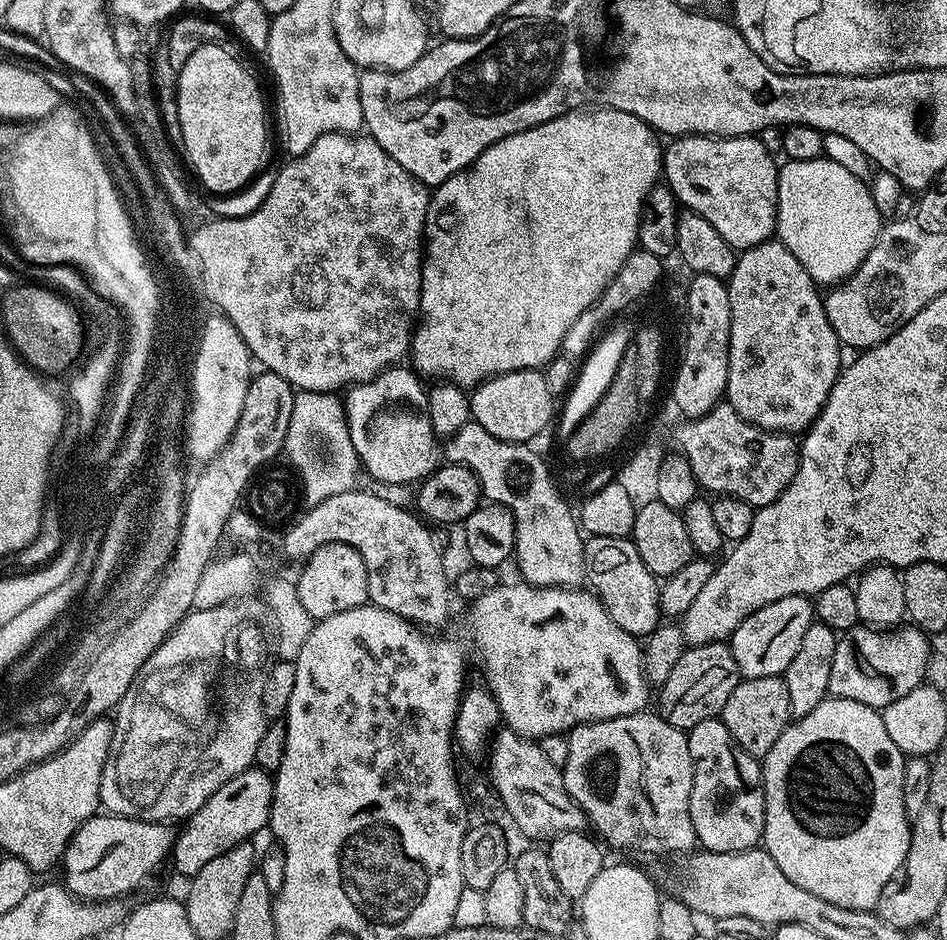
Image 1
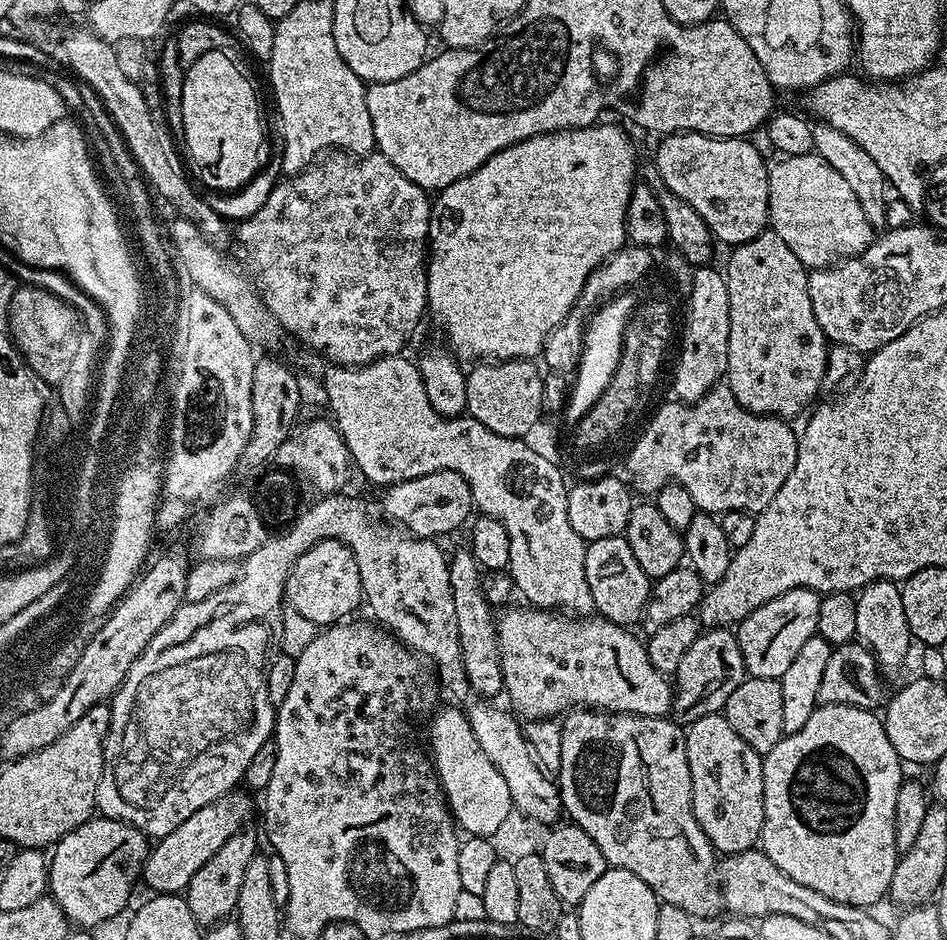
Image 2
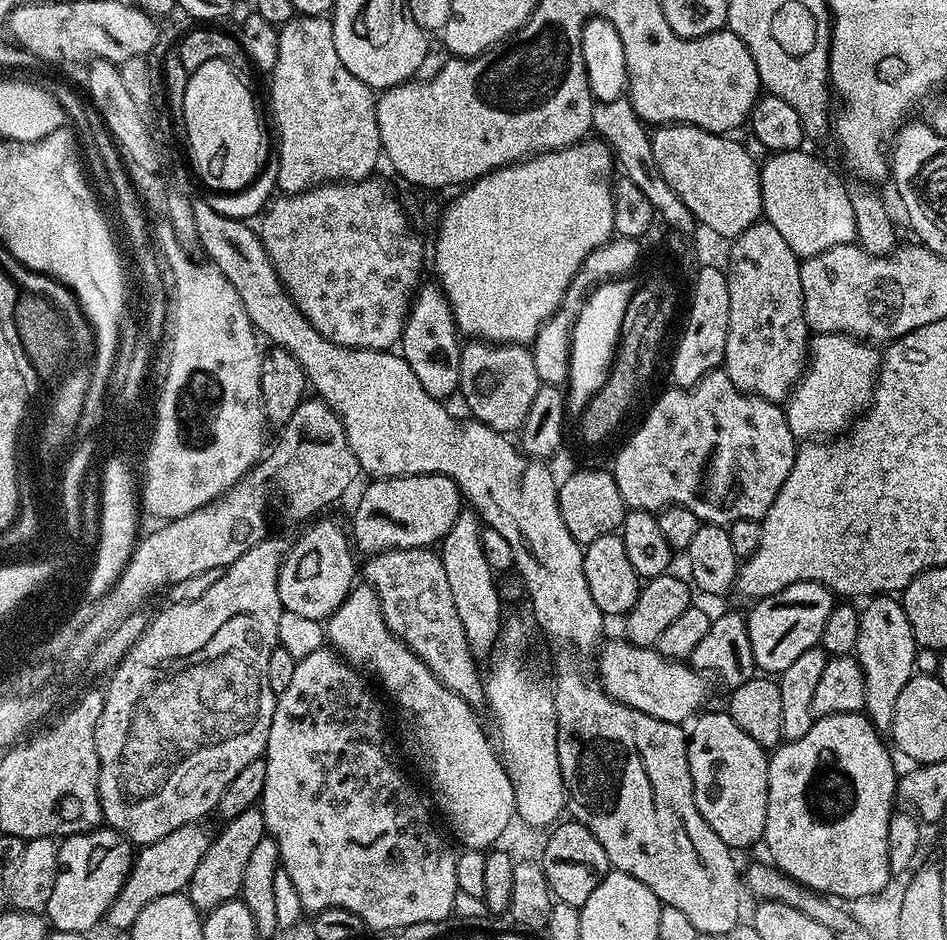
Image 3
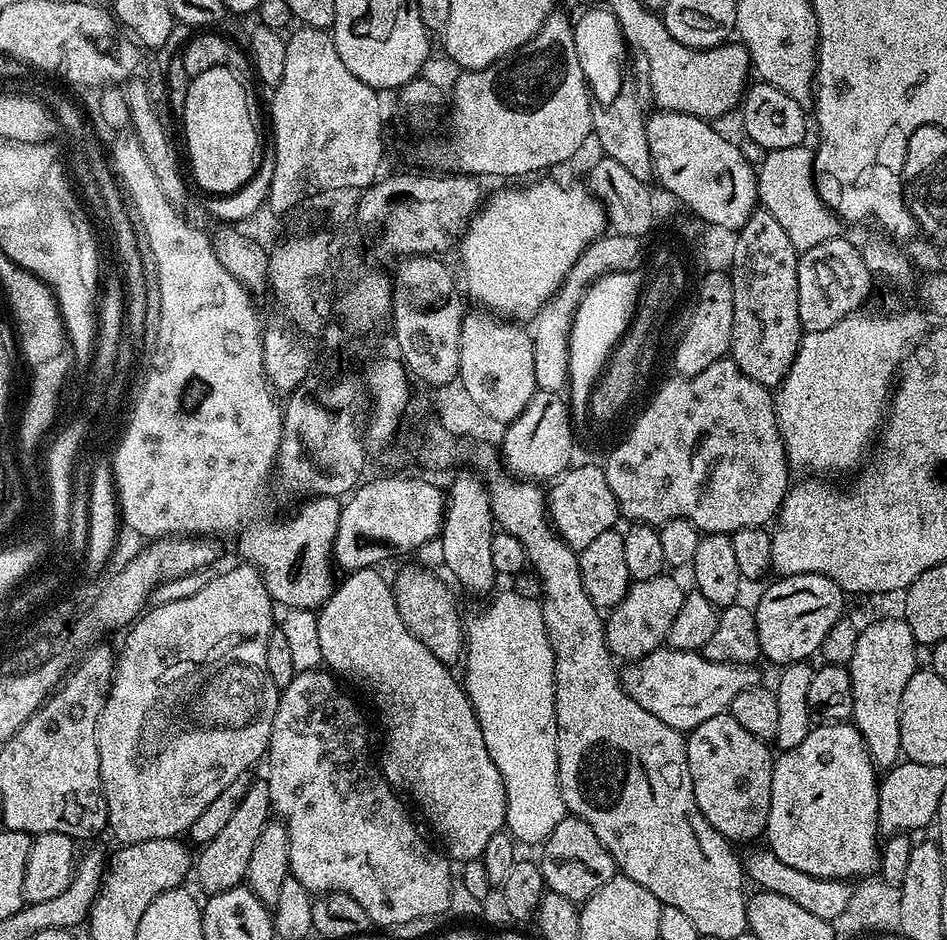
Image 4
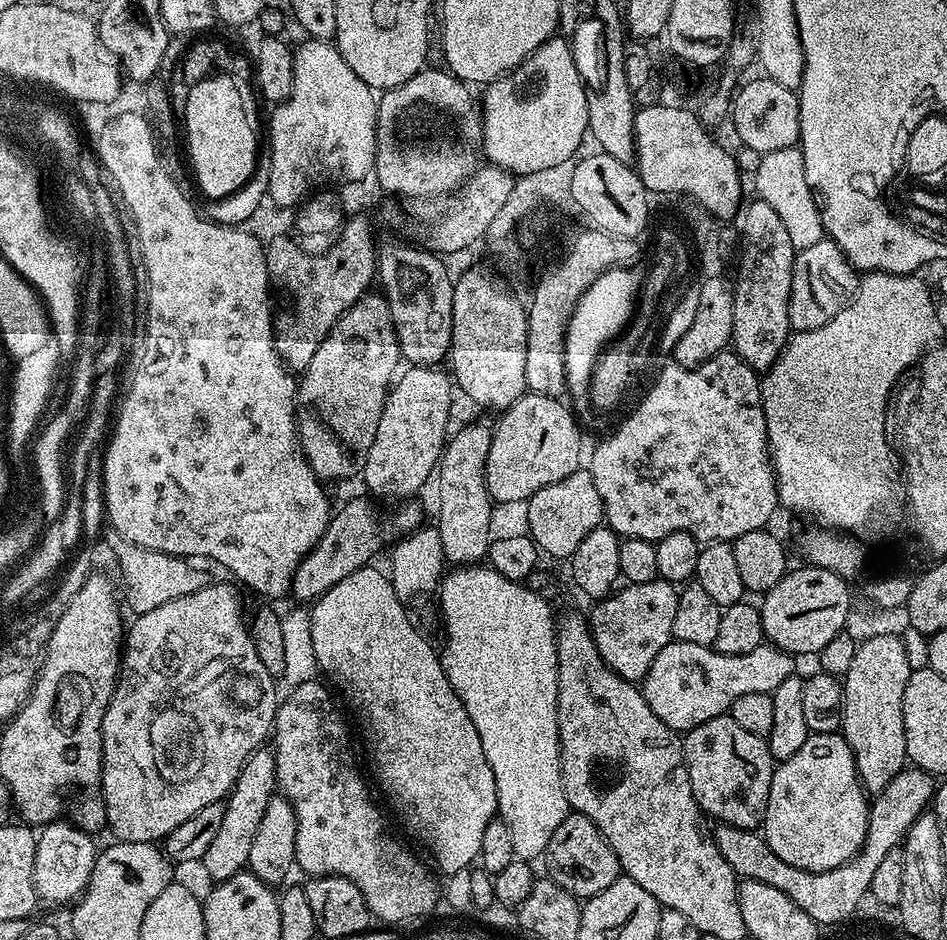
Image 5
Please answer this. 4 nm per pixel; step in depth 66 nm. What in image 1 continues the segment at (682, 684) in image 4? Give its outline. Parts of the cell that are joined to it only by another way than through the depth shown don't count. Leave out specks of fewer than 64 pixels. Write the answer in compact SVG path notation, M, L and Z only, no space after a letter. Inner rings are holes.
M501 582L494 590L488 590L478 599L471 601L468 612L468 624L472 627L472 636L476 639L476 648L480 651L480 664L484 667L484 676L489 692L498 702L501 721L510 730L524 736L527 740L537 742L543 741L545 736L559 736L567 734L580 724L589 724L595 720L609 720L619 716L629 716L635 712L645 711L649 707L648 691L650 685L644 676L644 658L642 655L642 644L637 637L630 635L610 614L604 609L604 603L600 601L599 595L585 590L583 587L575 588L536 588L533 584L515 582L507 584Z

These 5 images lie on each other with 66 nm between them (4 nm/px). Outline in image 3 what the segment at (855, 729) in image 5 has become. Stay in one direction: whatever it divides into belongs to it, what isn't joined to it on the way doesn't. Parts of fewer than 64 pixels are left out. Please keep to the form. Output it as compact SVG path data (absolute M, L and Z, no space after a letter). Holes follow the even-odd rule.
M895 595L873 596L865 604L868 605L860 608L858 642L854 653L866 686L863 711L877 730L888 730L894 718L894 702L898 702L902 686L906 686L914 674L918 649L910 630L910 618L906 618L904 605Z

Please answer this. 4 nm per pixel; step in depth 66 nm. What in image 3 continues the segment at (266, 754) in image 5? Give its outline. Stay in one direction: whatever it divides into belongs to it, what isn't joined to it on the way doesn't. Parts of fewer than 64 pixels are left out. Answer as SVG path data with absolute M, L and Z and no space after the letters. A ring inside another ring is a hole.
M259 807L248 808L227 821L223 827L220 833L212 836L212 845L208 847L206 854L202 854L202 862L198 862L186 889L188 901L202 914L213 912L215 908L222 906L222 902L239 897L242 873L246 871L250 854L254 851L254 846L258 846L258 842L262 842L266 835L264 813Z

